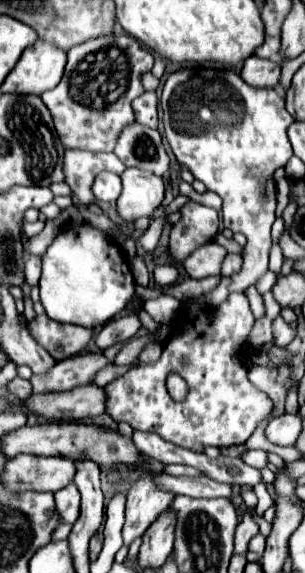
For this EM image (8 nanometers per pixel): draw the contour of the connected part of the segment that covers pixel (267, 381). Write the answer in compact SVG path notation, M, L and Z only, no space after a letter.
M251 366L249 368L249 380L263 392L267 392L267 396L271 396L271 400L275 402L275 416L283 414L283 402L285 402L285 388L277 382L277 370L269 370L269 368L259 368L259 366Z

